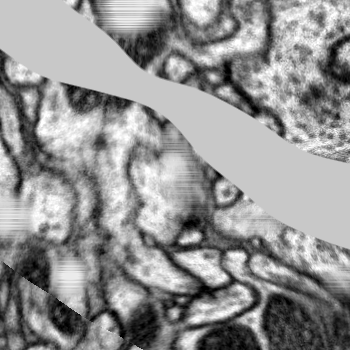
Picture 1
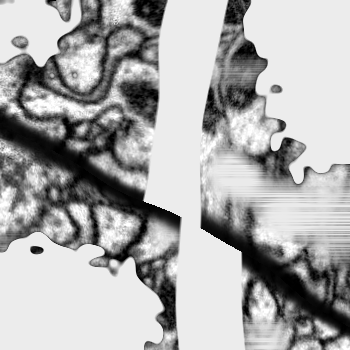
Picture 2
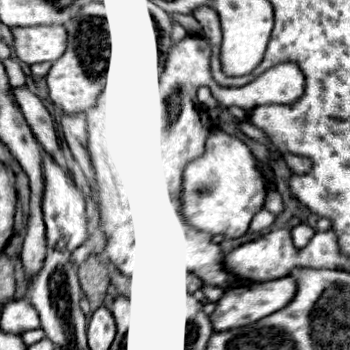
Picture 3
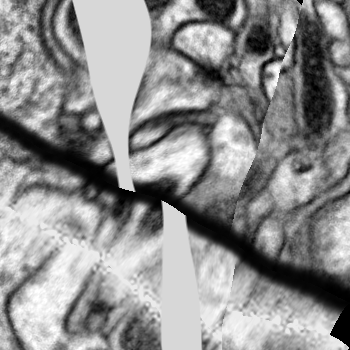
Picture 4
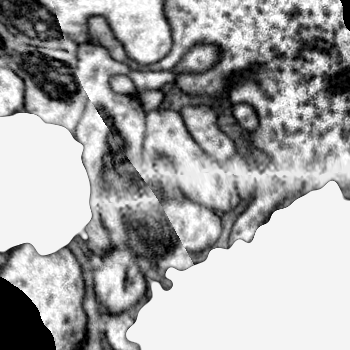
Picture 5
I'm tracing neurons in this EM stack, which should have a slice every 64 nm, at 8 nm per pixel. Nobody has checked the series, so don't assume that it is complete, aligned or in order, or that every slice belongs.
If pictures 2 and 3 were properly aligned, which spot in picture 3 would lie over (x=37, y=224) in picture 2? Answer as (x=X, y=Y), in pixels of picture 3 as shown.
(x=347, y=250)

